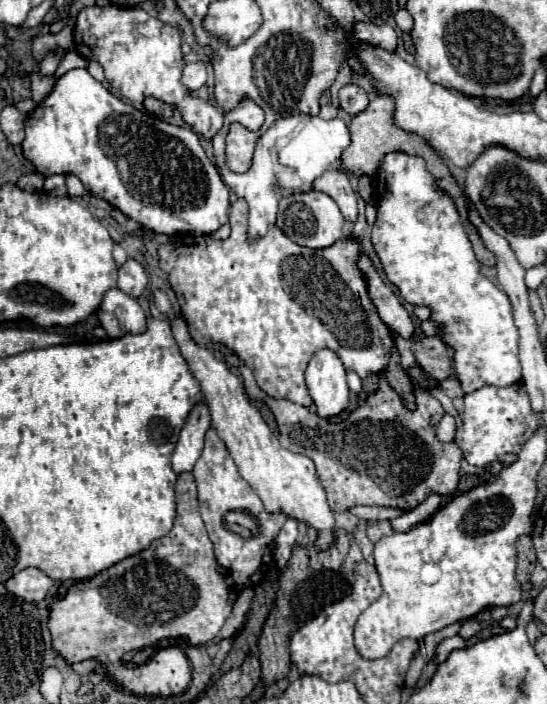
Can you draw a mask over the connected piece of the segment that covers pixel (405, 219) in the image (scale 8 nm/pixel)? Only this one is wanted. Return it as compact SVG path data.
M403 151L387 153L375 175L377 221L373 225L371 241L381 259L387 279L401 291L401 297L411 305L425 305L431 309L429 321L441 325L439 339L453 347L453 371L463 393L473 393L485 385L507 387L521 379L521 365L517 357L519 333L511 315L511 301L495 287L491 279L479 273L481 263L473 253L473 245L465 233L459 211L453 199L437 187L437 179L427 171L423 157L407 155Z

